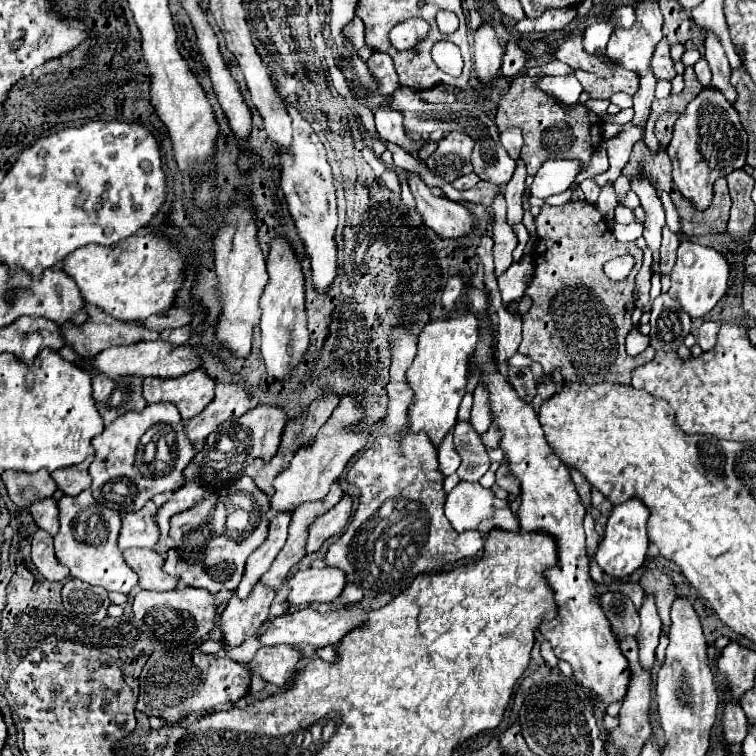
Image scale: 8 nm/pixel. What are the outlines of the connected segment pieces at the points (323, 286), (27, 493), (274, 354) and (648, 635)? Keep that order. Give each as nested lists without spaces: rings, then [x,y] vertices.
[[[288,105],[288,113],[292,117],[294,139],[288,151],[280,151],[280,161],[282,161],[280,187],[288,201],[288,211],[294,219],[298,235],[306,247],[306,257],[310,259],[314,291],[326,295],[338,273],[338,243],[336,243],[338,205],[334,193],[332,167],[326,161],[326,149],[318,139],[318,135],[314,133],[312,125],[290,105]]]
[[[4,471],[2,481],[8,497],[18,507],[30,507],[34,501],[52,497],[56,491],[56,483],[48,471],[38,471],[32,475],[22,471]]]
[[[274,239],[270,245],[270,255],[266,259],[268,285],[262,295],[262,357],[266,363],[266,373],[276,381],[286,381],[290,371],[304,359],[308,349],[308,329],[306,329],[306,309],[304,309],[304,275],[294,257],[294,251],[286,239]]]
[[[644,597],[644,605],[640,609],[640,631],[636,635],[638,641],[638,655],[640,655],[640,665],[650,671],[654,665],[654,651],[658,647],[658,639],[662,633],[662,623],[654,605],[652,597]]]

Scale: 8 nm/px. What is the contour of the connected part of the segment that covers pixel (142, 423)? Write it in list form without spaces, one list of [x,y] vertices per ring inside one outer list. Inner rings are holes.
[[[152,403],[146,405],[144,411],[130,411],[114,419],[96,439],[92,439],[92,447],[96,449],[94,461],[90,465],[90,477],[92,477],[92,495],[102,507],[110,507],[114,511],[136,511],[140,509],[148,499],[152,499],[156,493],[174,491],[182,487],[184,477],[182,469],[190,463],[194,457],[194,447],[184,435],[184,425],[178,409],[172,403]],[[152,425],[168,425],[172,429],[172,441],[170,441],[170,453],[172,453],[172,467],[166,475],[160,477],[146,477],[140,473],[140,469],[134,465],[134,457],[140,445],[142,433],[146,433]]]

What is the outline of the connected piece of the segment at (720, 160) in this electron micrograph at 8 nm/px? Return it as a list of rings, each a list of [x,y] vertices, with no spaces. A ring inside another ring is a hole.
[[[712,85],[704,87],[674,123],[668,155],[672,161],[676,189],[698,209],[706,209],[712,199],[712,183],[746,163],[746,145],[748,135],[738,119],[736,109],[728,103],[722,91]]]

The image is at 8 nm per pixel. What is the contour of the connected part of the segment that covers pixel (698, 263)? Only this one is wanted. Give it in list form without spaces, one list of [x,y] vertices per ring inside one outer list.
[[[690,241],[680,243],[678,247],[678,259],[674,265],[674,271],[670,275],[670,297],[680,303],[680,307],[692,317],[704,317],[726,293],[728,289],[728,263],[724,255],[720,255],[716,249],[702,247]]]

